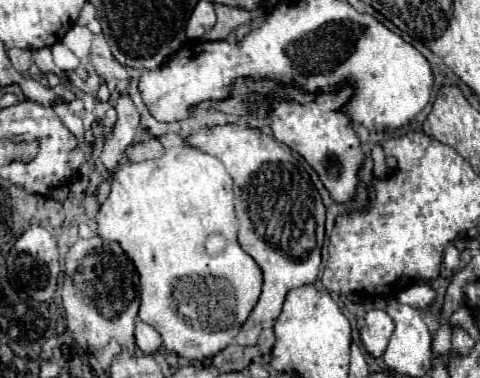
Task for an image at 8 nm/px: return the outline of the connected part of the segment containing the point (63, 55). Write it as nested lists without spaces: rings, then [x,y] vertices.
[[[56,42],[54,46],[50,46],[50,50],[52,50],[54,64],[56,64],[60,70],[70,72],[70,70],[74,70],[74,68],[80,64],[80,60],[78,60],[62,42]]]

